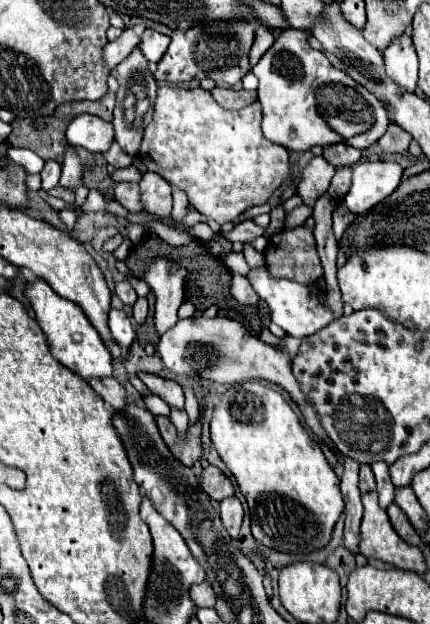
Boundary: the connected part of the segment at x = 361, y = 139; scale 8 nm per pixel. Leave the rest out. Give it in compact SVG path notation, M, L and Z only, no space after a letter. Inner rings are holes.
M285 29L285 31L281 31L279 37L275 39L275 43L269 47L269 51L257 61L255 69L251 69L251 71L255 71L255 77L259 79L257 93L259 93L259 103L263 107L263 135L269 141L279 143L279 145L283 145L287 149L293 149L293 151L309 151L313 145L325 147L325 145L343 143L343 141L353 145L355 149L363 151L363 149L371 147L373 143L377 143L379 137L385 133L385 129L389 125L387 111L377 101L377 97L373 97L369 91L361 89L357 83L353 83L353 81L343 83L341 81L343 73L337 71L321 51L317 51L309 45L309 41L307 41L309 33L311 33L309 29ZM331 115L353 121L353 123L363 123L365 131L357 133L355 137L345 139L341 133L331 129L331 125L329 125Z

